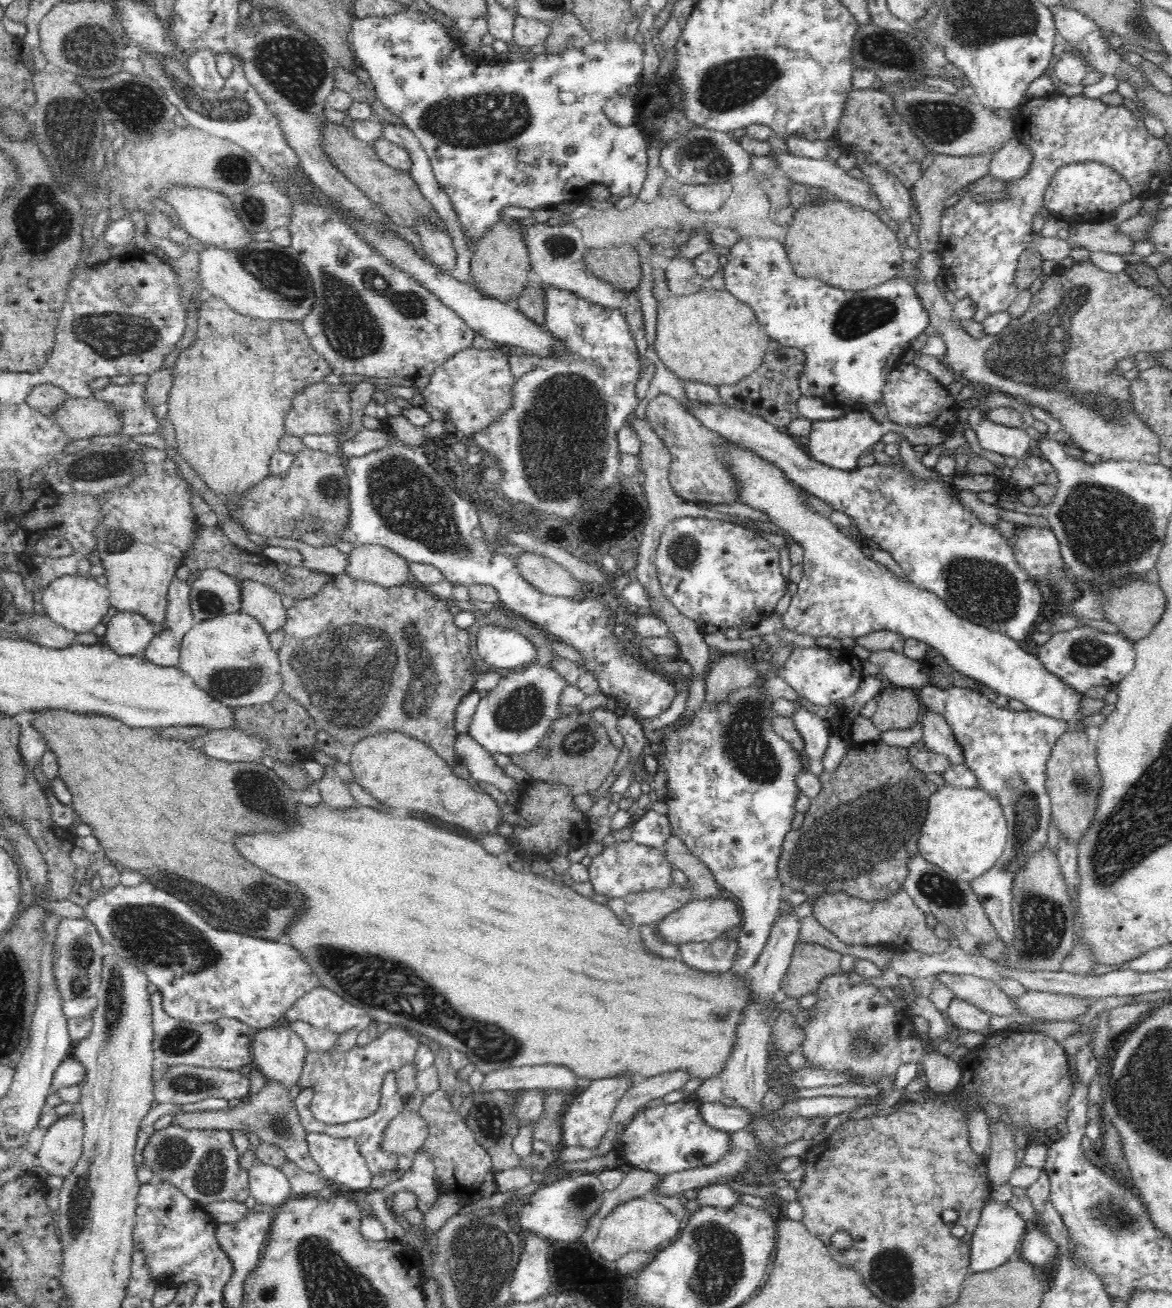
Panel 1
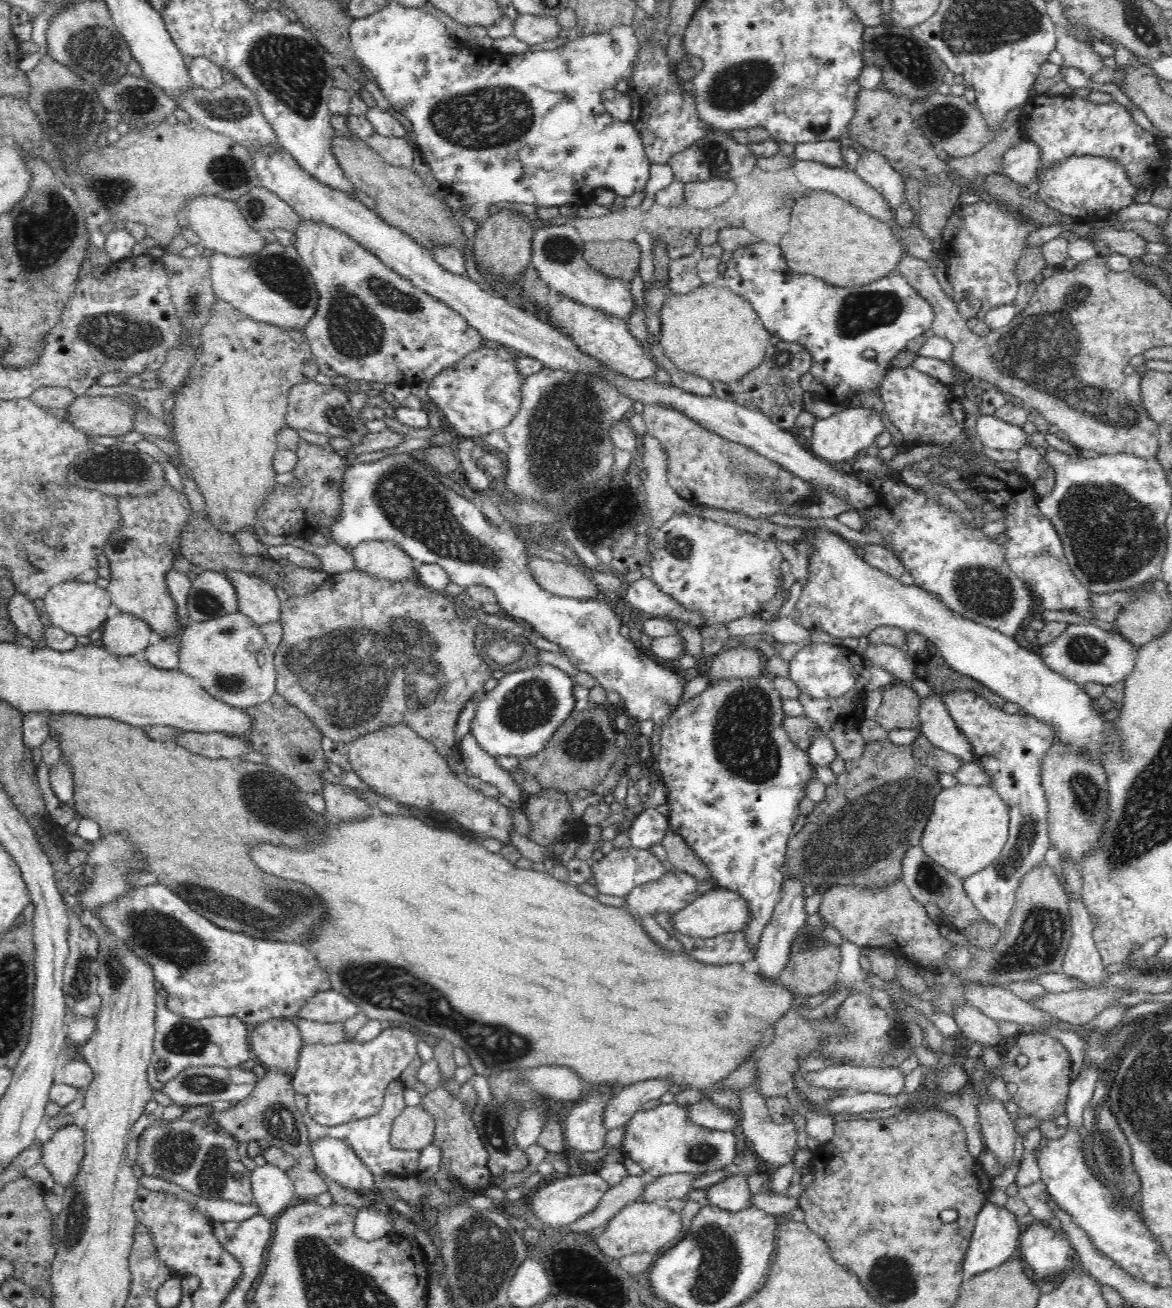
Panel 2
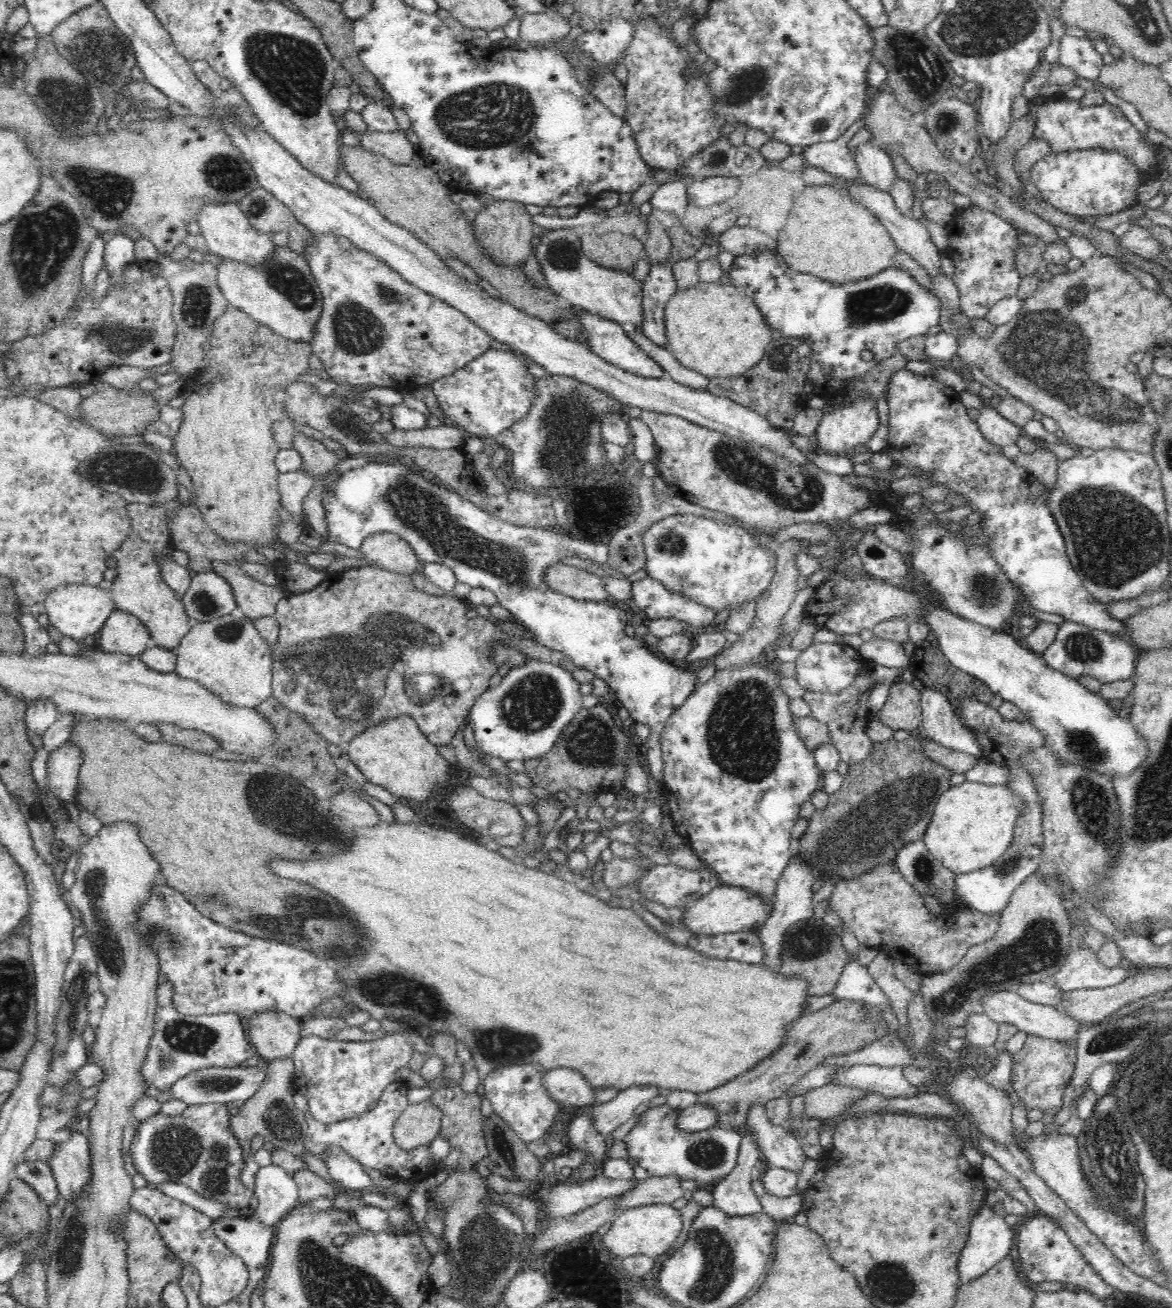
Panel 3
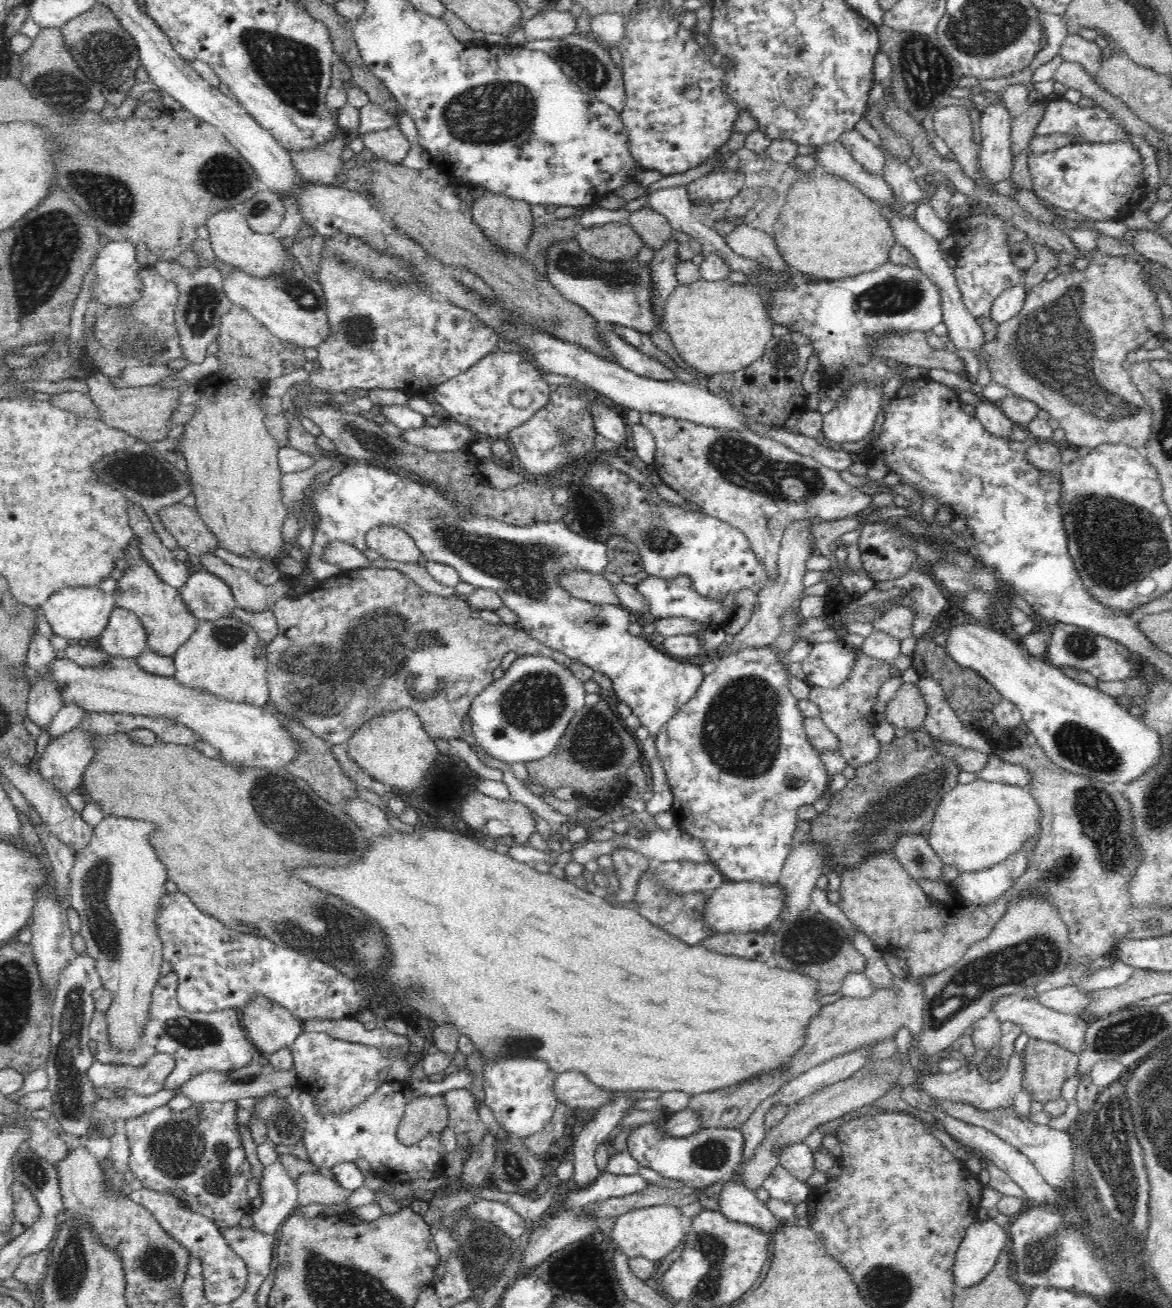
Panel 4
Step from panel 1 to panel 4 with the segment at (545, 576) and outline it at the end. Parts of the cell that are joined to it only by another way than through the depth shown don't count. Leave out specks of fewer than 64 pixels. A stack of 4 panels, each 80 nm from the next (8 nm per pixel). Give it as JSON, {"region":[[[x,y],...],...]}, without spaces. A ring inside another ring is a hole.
{"region":[[[562,572],[558,584],[572,597],[592,604],[612,605],[619,607],[619,599],[613,590],[613,584],[600,574],[590,572]]]}

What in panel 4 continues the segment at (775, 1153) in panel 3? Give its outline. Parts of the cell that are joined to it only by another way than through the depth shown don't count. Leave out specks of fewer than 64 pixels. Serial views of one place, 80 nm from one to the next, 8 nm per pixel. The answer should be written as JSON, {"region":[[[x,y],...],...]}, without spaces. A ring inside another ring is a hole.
{"region":[[[805,1143],[786,1144],[778,1152],[779,1169],[785,1169],[802,1182],[814,1174],[814,1155]]]}

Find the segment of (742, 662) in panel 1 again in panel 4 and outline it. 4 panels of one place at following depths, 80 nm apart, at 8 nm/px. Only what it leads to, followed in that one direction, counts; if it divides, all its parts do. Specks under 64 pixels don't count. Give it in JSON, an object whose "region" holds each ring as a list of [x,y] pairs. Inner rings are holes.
{"region":[[[806,519],[787,526],[781,540],[777,559],[779,578],[768,583],[757,593],[757,605],[750,621],[739,634],[735,635],[734,640],[728,646],[725,645],[720,649],[722,659],[746,648],[765,647],[767,644],[772,644],[775,640],[778,640],[779,636],[782,636],[782,617],[786,616],[790,606],[802,598],[802,591],[805,589],[802,580],[807,572],[806,560],[813,554],[812,546],[810,546],[810,524],[813,524],[813,522],[814,520]]]}

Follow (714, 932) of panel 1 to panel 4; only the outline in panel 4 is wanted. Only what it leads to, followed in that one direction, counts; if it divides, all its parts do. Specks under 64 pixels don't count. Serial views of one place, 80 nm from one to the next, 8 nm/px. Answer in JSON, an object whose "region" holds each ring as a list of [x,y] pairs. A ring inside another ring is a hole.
{"region":[[[760,881],[724,882],[712,891],[702,906],[702,923],[714,932],[732,931],[763,932],[784,910],[785,896],[780,884],[764,884]]]}

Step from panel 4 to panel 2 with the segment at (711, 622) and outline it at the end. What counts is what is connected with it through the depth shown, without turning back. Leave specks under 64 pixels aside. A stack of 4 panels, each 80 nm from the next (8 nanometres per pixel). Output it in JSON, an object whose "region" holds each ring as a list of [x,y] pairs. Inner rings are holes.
{"region":[[[641,578],[636,582],[632,582],[630,586],[627,586],[622,596],[632,606],[636,606],[638,610],[643,610],[645,613],[652,614],[653,617],[668,620],[682,619],[686,623],[692,623],[694,627],[701,628],[704,626],[702,616],[697,616],[684,609],[673,598],[668,597],[668,594],[661,592],[657,584],[651,579]]]}

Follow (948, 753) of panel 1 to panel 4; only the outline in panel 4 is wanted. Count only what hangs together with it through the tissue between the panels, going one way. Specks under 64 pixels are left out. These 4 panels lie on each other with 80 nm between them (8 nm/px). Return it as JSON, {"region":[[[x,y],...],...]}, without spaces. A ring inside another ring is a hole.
{"region":[[[922,676],[916,686],[921,691],[928,707],[923,729],[936,740],[956,744],[980,753],[992,752],[992,744],[980,731],[970,730],[959,721],[955,710],[944,697],[943,689],[930,677]]]}

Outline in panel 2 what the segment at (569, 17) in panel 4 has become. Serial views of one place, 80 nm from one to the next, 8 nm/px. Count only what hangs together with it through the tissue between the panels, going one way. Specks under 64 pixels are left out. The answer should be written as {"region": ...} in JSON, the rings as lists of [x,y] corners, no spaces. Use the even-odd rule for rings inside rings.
{"region":[[[519,14],[513,20],[513,35],[529,46],[554,40],[558,30],[556,17]]]}

